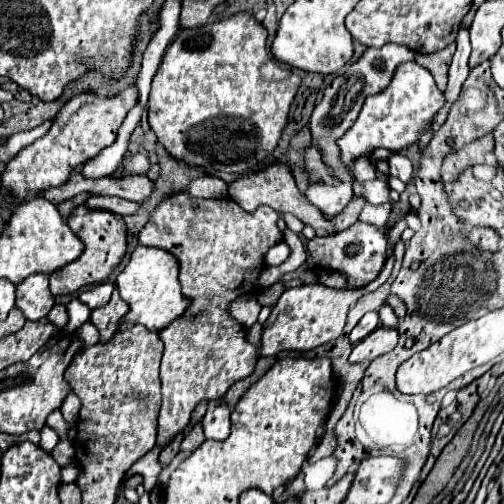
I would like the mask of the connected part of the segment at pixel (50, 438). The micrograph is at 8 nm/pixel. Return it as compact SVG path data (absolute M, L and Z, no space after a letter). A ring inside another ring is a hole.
M43 426L41 428L41 442L39 442L39 446L43 450L49 450L51 452L57 446L57 442L59 442L59 434L51 426Z

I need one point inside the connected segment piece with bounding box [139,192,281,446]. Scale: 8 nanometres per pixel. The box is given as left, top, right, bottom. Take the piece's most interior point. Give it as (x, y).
(221, 251)

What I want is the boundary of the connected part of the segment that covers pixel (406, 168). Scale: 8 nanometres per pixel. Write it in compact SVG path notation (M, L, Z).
M393 154L389 160L389 166L391 166L391 176L397 176L399 180L403 182L409 182L411 174L413 174L413 166L411 166L411 160L405 158L405 156L399 156L399 154Z

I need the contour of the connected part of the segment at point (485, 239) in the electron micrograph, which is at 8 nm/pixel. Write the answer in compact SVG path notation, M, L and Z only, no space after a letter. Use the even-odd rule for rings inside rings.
M473 228L469 234L467 234L469 242L473 242L475 246L483 248L483 250L489 250L489 252L497 252L497 242L499 242L499 236L489 230L489 228Z

